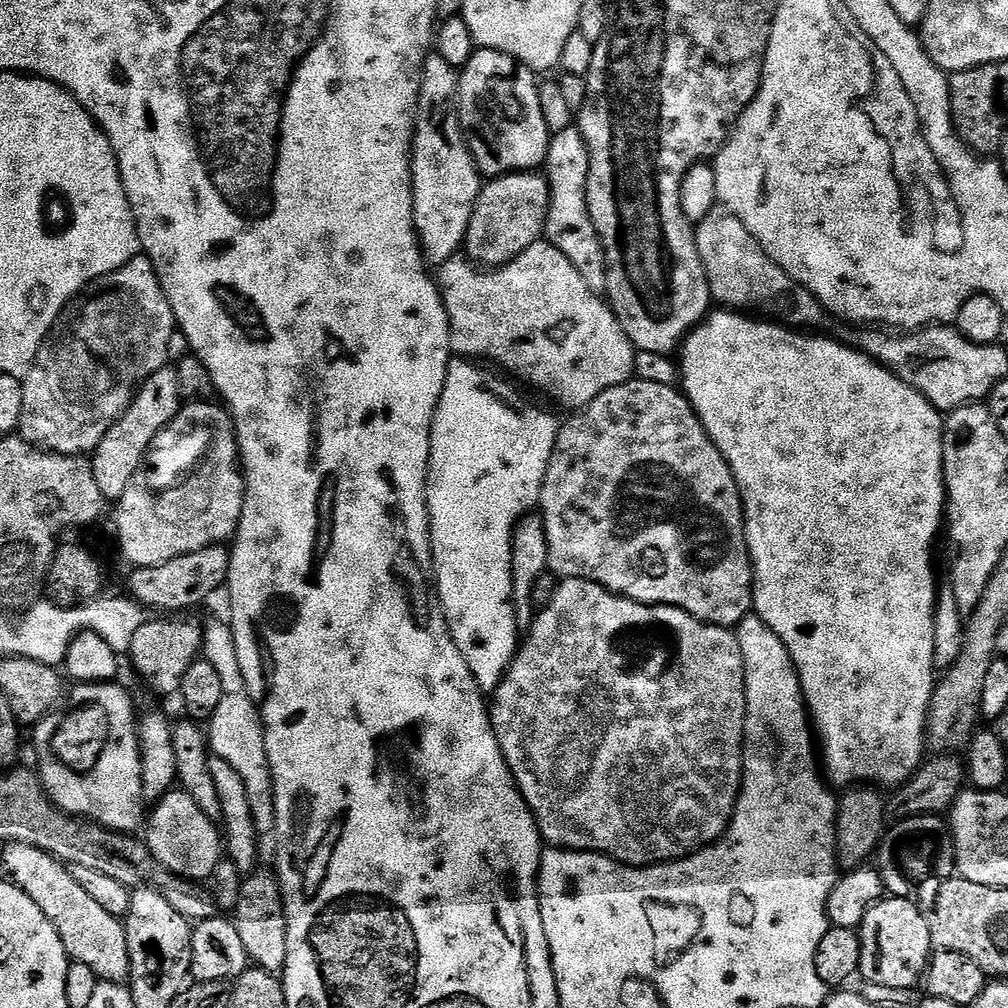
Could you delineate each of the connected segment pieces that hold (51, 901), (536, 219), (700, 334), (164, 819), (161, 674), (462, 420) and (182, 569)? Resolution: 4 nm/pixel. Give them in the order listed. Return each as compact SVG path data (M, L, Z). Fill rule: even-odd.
M5 843L2 863L5 866L11 883L16 884L50 918L54 930L58 930L58 938L62 938L62 946L66 950L69 961L90 966L94 970L97 981L124 984L130 970L130 954L126 950L126 934L121 917L106 914L78 882L74 882L71 871L56 857L48 852L38 850L29 844Z
M539 171L510 172L506 176L489 179L481 187L466 230L463 251L467 259L477 266L495 270L518 258L522 250L545 235L549 206L548 177Z
M736 310L716 311L704 317L679 349L679 383L708 437L726 458L740 487L740 497L744 503L744 533L752 559L755 615L760 616L762 622L766 622L766 626L778 634L778 638L782 638L794 662L804 702L808 705L810 723L822 753L822 768L827 783L837 789L840 787L840 790L853 786L880 786L876 784L904 785L925 759L928 707L938 683L938 669L934 662L934 610L938 583L932 574L932 543L939 532L941 535L942 521L946 516L945 417L925 396L918 394L918 390L847 342L839 344L828 336L820 336L824 334L789 330L779 322L753 318Z
M182 790L165 794L151 809L146 820L146 843L154 858L167 872L193 882L204 882L216 872L222 860L222 836L216 833L217 825L194 803L194 798Z
M152 618L146 626L138 626L127 659L132 659L138 675L144 679L144 684L152 692L160 696L175 697L182 686L182 678L186 678L186 670L201 655L204 643L203 627L188 620L185 624L175 624L172 618Z
M468 358L448 362L446 386L430 430L428 513L432 527L434 587L450 634L474 674L481 692L491 694L512 665L518 647L516 606L512 598L512 535L519 520L539 505L557 429L544 428L552 416L527 404L508 384L483 372Z
M213 546L203 548L190 554L182 554L178 558L170 558L170 562L162 562L162 566L150 566L149 568L136 568L133 576L128 580L127 591L131 599L144 605L145 608L156 614L176 614L172 612L188 612L196 608L207 596L212 596L216 591L223 589L228 582L228 562L230 552L227 547Z

